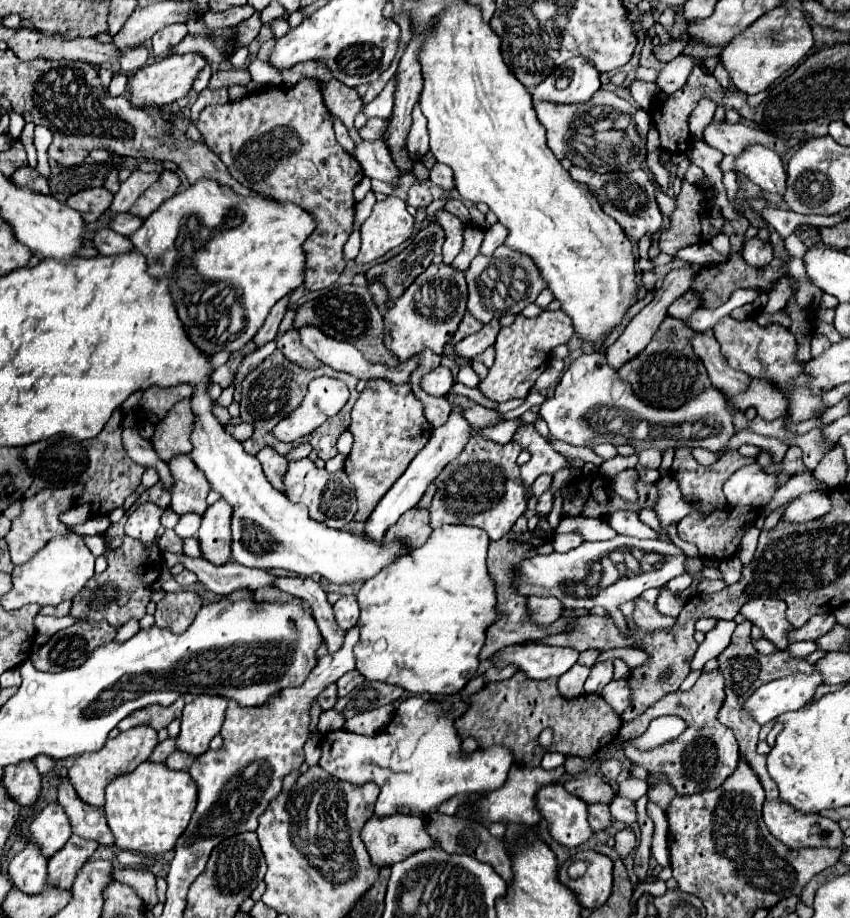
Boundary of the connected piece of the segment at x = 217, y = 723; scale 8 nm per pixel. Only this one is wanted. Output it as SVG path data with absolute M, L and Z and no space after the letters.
M199 694L183 708L181 732L177 738L177 750L201 756L207 752L211 738L219 732L227 708L227 698Z

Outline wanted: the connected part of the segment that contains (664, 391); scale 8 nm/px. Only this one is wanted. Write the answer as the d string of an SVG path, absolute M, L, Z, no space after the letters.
M667 316L661 322L649 346L637 358L633 358L633 362L627 362L623 368L619 368L619 376L627 380L635 396L649 406L657 408L683 406L687 398L693 398L693 394L701 394L701 390L707 390L711 386L701 358L697 358L697 354L693 354L693 346L689 346L689 338L693 338L693 334L697 332L689 328L683 320Z

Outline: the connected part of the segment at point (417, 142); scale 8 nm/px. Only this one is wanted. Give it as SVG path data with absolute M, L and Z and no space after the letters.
M417 104L413 108L413 124L407 136L407 150L413 162L421 160L423 154L429 150L429 134L427 134L427 118L421 112L421 106Z

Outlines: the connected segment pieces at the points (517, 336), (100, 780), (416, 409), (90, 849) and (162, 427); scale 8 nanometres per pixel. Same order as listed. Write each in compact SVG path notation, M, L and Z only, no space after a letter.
M543 310L537 318L525 318L523 314L519 314L511 326L501 328L495 342L495 350L497 350L495 364L489 368L489 376L479 382L479 390L495 402L525 398L531 386L535 384L535 380L547 368L551 350L559 344L567 344L571 336L573 336L571 320L561 310L557 312Z
M135 726L133 730L127 730L127 732L121 732L117 738L113 740L107 740L105 746L93 754L81 754L75 758L73 766L69 768L67 776L73 784L73 788L77 790L79 798L91 806L103 806L105 804L105 786L125 774L125 772L131 772L135 766L139 766L141 762L145 762L149 758L149 754L155 750L155 746L159 744L159 738L157 738L157 732L151 728L151 726Z
M369 380L365 390L359 394L351 410L349 432L355 436L353 448L345 460L345 472L355 486L355 496L359 510L355 514L357 522L365 522L375 510L377 502L387 494L387 490L403 476L415 454L427 444L431 436L431 426L425 422L423 406L413 396L411 386L393 386L391 382Z
M73 834L69 842L49 858L49 876L47 884L57 888L69 888L73 886L73 878L77 876L77 870L89 860L89 856L97 850L99 842L89 842L87 838L81 838Z
M183 398L169 410L169 414L155 428L151 442L159 458L169 462L169 458L175 454L189 454L193 448L193 426L195 414L191 410L191 398Z

